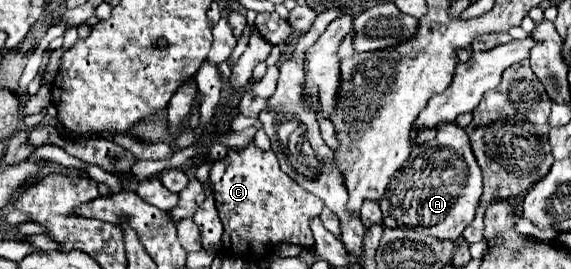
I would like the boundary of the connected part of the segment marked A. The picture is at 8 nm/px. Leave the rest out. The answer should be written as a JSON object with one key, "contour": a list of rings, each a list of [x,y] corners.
{"contour":[[[442,122],[436,126],[438,134],[432,142],[424,142],[420,146],[414,146],[408,164],[404,164],[394,176],[390,178],[388,190],[380,198],[380,208],[384,216],[384,226],[386,228],[406,228],[406,230],[416,230],[422,234],[430,234],[440,240],[458,240],[464,232],[464,228],[474,220],[474,212],[478,208],[480,196],[482,196],[482,172],[474,160],[468,136],[464,128],[460,128],[454,122]]]}

